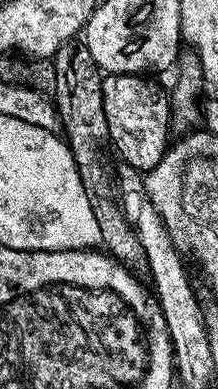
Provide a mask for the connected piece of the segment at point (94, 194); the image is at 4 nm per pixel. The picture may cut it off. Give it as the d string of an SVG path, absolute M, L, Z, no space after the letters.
M77 39L70 40L52 57L52 63L56 70L56 90L52 97L54 109L58 112L58 122L61 131L64 133L66 145L70 147L72 158L76 162L76 170L80 170L80 182L84 186L84 194L88 194L88 203L92 205L92 214L100 225L101 247L115 260L126 265L131 272L138 274L146 268L146 255L144 246L140 246L140 238L132 230L132 226L124 218L122 208L119 207L116 199L116 188L112 183L112 172L106 169L106 148L108 152L108 118L104 118L104 98L102 97L102 81L104 73L98 63L92 58L88 46Z

